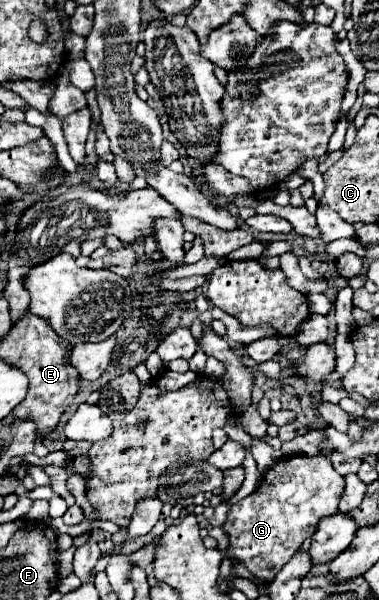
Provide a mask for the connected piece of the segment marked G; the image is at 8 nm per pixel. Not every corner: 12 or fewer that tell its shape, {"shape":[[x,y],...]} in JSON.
{"shape":[[325,455],[283,457],[229,507],[227,557],[263,583],[337,513]]}

